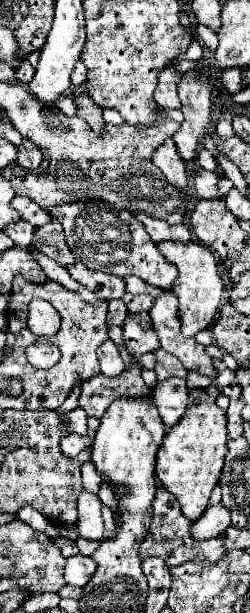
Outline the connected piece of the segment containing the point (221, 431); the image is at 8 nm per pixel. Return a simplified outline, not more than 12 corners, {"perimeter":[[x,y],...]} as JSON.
{"perimeter":[[205,390],[157,450],[157,480],[201,518],[227,454],[227,416]]}

